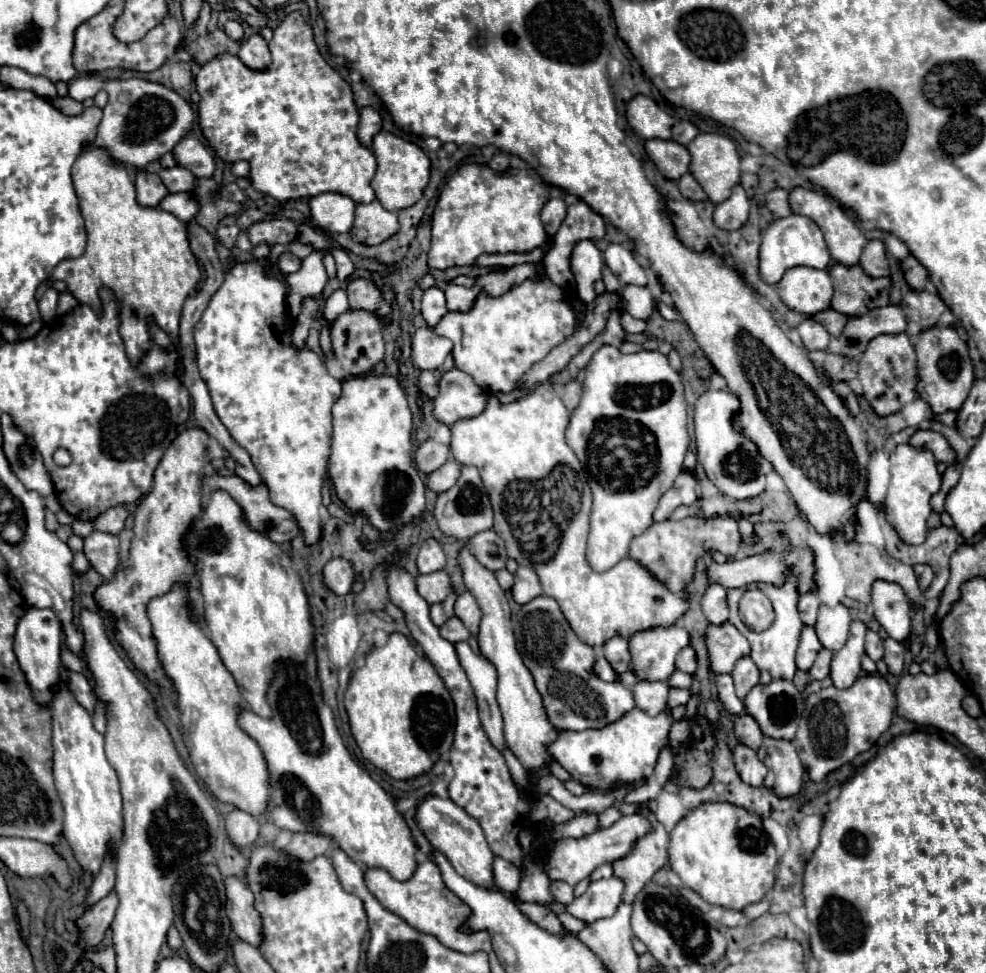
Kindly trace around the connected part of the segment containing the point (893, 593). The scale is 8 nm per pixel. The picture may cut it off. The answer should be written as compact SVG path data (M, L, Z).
M876 581L876 585L872 585L872 609L874 617L892 639L902 643L908 637L910 603L906 601L906 593L900 589L900 585L892 585L890 581Z

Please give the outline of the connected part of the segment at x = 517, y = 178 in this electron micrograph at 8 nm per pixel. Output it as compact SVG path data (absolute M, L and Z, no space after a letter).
M462 165L444 185L432 215L430 269L474 265L484 253L526 253L546 243L540 209L550 199L546 183L530 177L528 169L508 169L502 175L488 165Z

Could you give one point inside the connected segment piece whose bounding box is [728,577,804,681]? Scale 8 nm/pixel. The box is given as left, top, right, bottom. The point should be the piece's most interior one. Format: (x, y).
(773, 650)

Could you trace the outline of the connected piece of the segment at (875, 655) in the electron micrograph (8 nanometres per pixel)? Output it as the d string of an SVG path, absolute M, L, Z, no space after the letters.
M868 631L868 633L866 633L866 655L868 655L872 661L880 661L882 655L884 655L882 639L880 639L878 633L874 633L874 631Z

